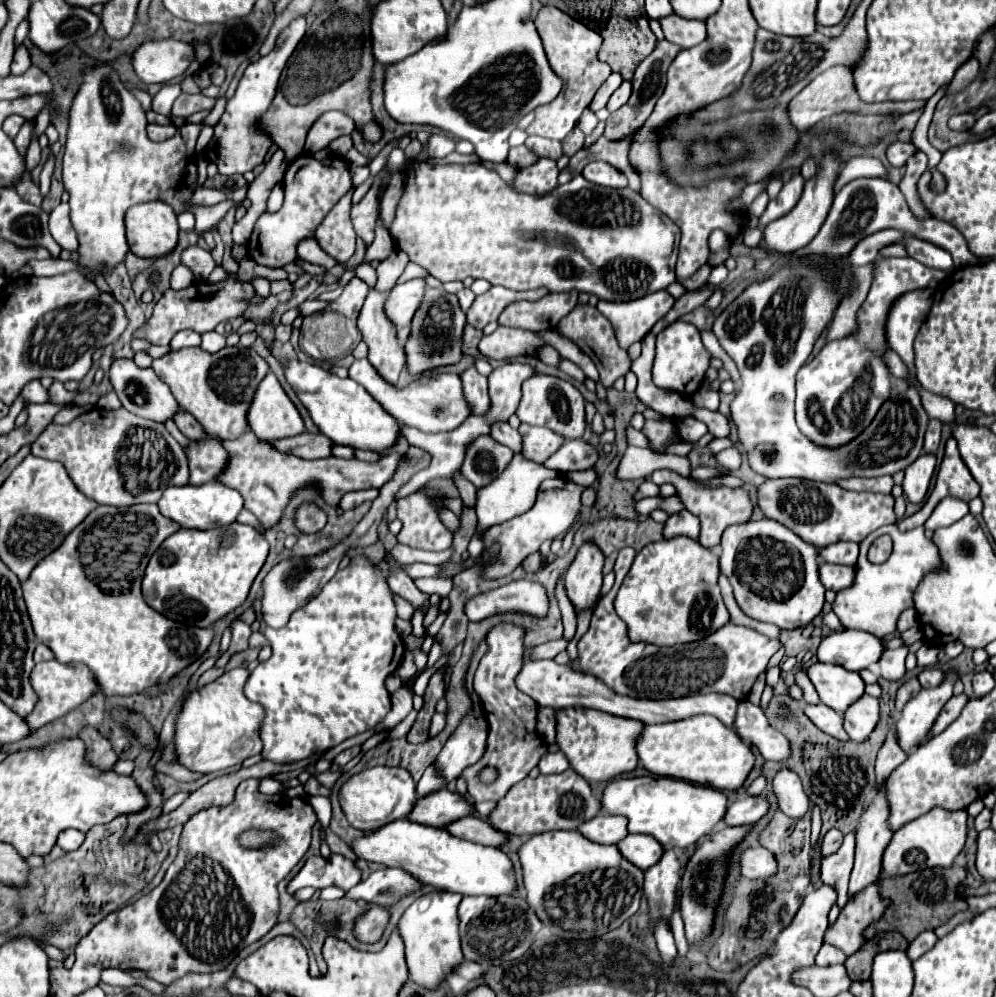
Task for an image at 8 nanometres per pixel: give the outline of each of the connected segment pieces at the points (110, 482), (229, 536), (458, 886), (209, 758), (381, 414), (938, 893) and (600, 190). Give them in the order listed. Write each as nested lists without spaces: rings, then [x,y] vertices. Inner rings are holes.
[[[92,408],[70,424],[52,424],[32,444],[32,454],[46,460],[62,462],[82,494],[96,500],[98,504],[108,506],[156,504],[166,488],[188,484],[188,458],[182,446],[170,436],[170,432],[162,424],[154,424],[152,420],[134,416],[126,408],[120,408],[116,412]]]
[[[240,522],[218,530],[180,528],[152,554],[142,580],[142,594],[146,604],[162,616],[180,624],[208,628],[246,600],[266,556],[266,538],[256,528]]]
[[[408,818],[394,820],[392,824],[384,824],[384,828],[380,828],[378,832],[354,838],[352,850],[358,858],[384,866],[402,868],[426,886],[440,890],[486,896],[500,896],[516,890],[514,868],[504,852],[492,846],[482,846],[462,838],[454,838],[444,828],[416,824]]]
[[[246,668],[228,670],[218,680],[206,684],[204,688],[194,688],[184,698],[176,718],[174,752],[176,760],[190,772],[228,772],[240,768],[244,758],[260,754],[260,722],[264,720],[264,710],[260,704],[250,702],[242,692],[248,674],[250,672]]]
[[[300,360],[284,362],[284,374],[300,402],[306,406],[312,422],[332,442],[372,452],[382,452],[396,442],[398,436],[396,420],[354,380],[350,378],[342,380],[322,366]]]
[[[952,864],[950,868],[924,868],[920,872],[904,874],[904,876],[880,876],[876,880],[880,888],[880,896],[890,898],[890,906],[886,908],[884,916],[872,926],[864,930],[864,938],[874,938],[878,932],[886,930],[898,930],[908,942],[912,942],[920,932],[934,930],[936,926],[944,924],[944,920],[952,918],[956,912],[966,910],[966,900],[960,896],[958,886],[966,878],[966,870],[958,864]]]
[[[414,160],[410,162],[408,170],[406,170],[406,182],[404,182],[404,192],[400,196],[400,204],[396,208],[396,216],[390,224],[390,236],[392,242],[398,250],[406,252],[410,262],[420,264],[424,270],[428,270],[428,274],[432,274],[434,278],[438,278],[440,282],[450,282],[450,280],[464,280],[464,278],[484,278],[488,280],[492,286],[504,286],[510,290],[534,290],[540,286],[546,286],[550,292],[568,292],[568,290],[578,290],[578,292],[588,292],[588,294],[596,294],[600,300],[608,300],[608,302],[628,302],[628,300],[636,300],[642,298],[646,294],[664,290],[666,286],[670,286],[676,280],[674,274],[674,266],[676,266],[676,256],[678,256],[678,242],[680,242],[680,228],[662,212],[658,212],[656,208],[652,208],[638,192],[634,192],[632,188],[622,188],[622,190],[614,190],[614,188],[606,188],[606,186],[598,186],[592,184],[588,180],[584,180],[582,176],[574,176],[570,182],[556,186],[552,192],[544,194],[544,196],[532,196],[532,194],[522,194],[516,192],[512,186],[508,186],[492,168],[486,168],[482,164],[442,164],[442,166],[430,166],[428,162],[422,160]]]

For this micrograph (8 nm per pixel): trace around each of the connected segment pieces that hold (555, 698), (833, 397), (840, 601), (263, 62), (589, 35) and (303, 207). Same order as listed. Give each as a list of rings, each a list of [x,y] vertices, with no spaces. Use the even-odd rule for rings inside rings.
[[[536,660],[536,662],[524,662],[516,686],[528,694],[536,704],[548,706],[554,710],[570,708],[570,706],[582,706],[582,708],[594,708],[608,712],[612,716],[632,718],[640,720],[644,724],[664,724],[674,720],[684,720],[696,714],[710,714],[716,716],[724,726],[732,726],[736,716],[738,700],[734,700],[728,694],[700,694],[700,696],[686,696],[686,698],[670,698],[670,700],[640,700],[632,696],[620,696],[612,688],[608,688],[600,678],[592,674],[584,674],[574,670],[568,664],[556,664],[554,660]]]
[[[888,258],[888,260],[880,260],[876,264],[874,284],[868,292],[868,298],[864,300],[862,308],[856,314],[856,332],[846,338],[828,342],[808,364],[804,364],[800,368],[800,372],[796,376],[796,422],[798,422],[800,432],[804,436],[808,436],[808,440],[812,440],[812,444],[820,444],[822,448],[840,448],[840,444],[848,444],[848,440],[854,440],[856,436],[860,436],[860,432],[864,432],[864,428],[876,416],[880,406],[890,398],[892,384],[890,384],[890,370],[884,364],[884,352],[888,348],[886,320],[888,320],[888,312],[890,312],[894,300],[898,300],[902,294],[912,292],[912,290],[934,288],[938,284],[938,280],[944,280],[944,276],[946,276],[946,272],[928,268],[912,258]],[[810,402],[818,402],[820,408],[812,410]]]
[[[896,524],[878,528],[876,532],[872,532],[872,536],[868,536],[868,540],[864,538],[860,542],[860,556],[858,556],[856,570],[854,570],[856,580],[854,580],[852,588],[844,588],[844,592],[836,594],[832,603],[832,611],[846,628],[864,630],[878,638],[884,638],[884,636],[896,632],[896,620],[902,610],[912,608],[912,594],[914,594],[916,586],[920,584],[922,576],[926,576],[938,564],[940,564],[938,548],[934,546],[932,540],[928,540],[924,536],[922,526],[908,530],[908,532],[900,532],[896,528]],[[882,534],[888,534],[892,538],[892,554],[884,564],[870,564],[866,560],[866,552],[868,552],[870,544]]]
[[[300,16],[300,18],[292,20],[290,26],[280,32],[276,48],[268,56],[256,60],[254,64],[250,64],[246,68],[246,72],[244,72],[238,88],[236,88],[236,94],[232,96],[232,100],[228,100],[226,112],[222,114],[220,122],[214,126],[212,142],[204,150],[206,158],[218,166],[218,174],[222,174],[222,176],[244,174],[244,172],[254,170],[258,164],[264,162],[264,156],[266,156],[268,148],[272,146],[272,140],[268,140],[268,136],[264,132],[260,132],[260,128],[256,128],[258,118],[272,104],[276,88],[278,88],[280,74],[282,74],[288,58],[292,56],[292,52],[300,44],[304,32],[306,32],[306,18]]]
[[[542,6],[534,24],[536,24],[536,30],[542,38],[548,62],[550,62],[552,70],[564,80],[564,88],[550,104],[534,110],[536,118],[530,124],[528,132],[544,136],[544,138],[552,138],[552,140],[564,140],[574,130],[584,108],[588,108],[596,90],[612,74],[612,70],[608,64],[598,60],[602,36],[598,32],[592,32],[588,26],[572,20],[568,14],[560,12],[558,8]]]
[[[300,156],[286,168],[282,186],[284,186],[284,206],[274,214],[264,212],[256,220],[252,236],[246,244],[248,256],[260,266],[268,266],[268,268],[282,268],[298,260],[296,254],[298,242],[314,236],[324,216],[332,210],[338,198],[346,194],[352,182],[348,174],[348,164],[342,158],[332,156],[320,162],[314,156]]]

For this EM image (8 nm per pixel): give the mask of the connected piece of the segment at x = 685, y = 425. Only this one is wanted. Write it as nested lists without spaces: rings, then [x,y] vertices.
[[[684,418],[684,420],[678,420],[678,428],[680,428],[680,436],[686,440],[686,442],[692,442],[692,444],[696,444],[706,432],[708,432],[708,428],[706,428],[706,424],[704,422],[698,422],[698,420],[694,420],[694,418]]]

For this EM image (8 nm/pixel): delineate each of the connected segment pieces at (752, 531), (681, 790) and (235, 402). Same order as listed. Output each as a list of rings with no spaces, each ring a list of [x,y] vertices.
[[[770,518],[750,520],[740,526],[730,526],[724,532],[720,546],[720,570],[724,576],[728,576],[734,588],[734,598],[746,616],[758,622],[774,624],[780,630],[796,630],[810,624],[822,612],[826,588],[818,578],[818,548],[804,542],[790,528]]]
[[[618,778],[602,792],[602,812],[628,818],[628,832],[654,836],[664,848],[688,848],[722,822],[728,800],[720,790],[690,784],[678,778]]]
[[[226,346],[216,354],[208,354],[202,348],[184,348],[154,360],[152,370],[170,386],[180,406],[190,412],[210,436],[236,440],[248,430],[246,414],[256,386],[268,372],[268,364],[252,348],[244,346]]]

